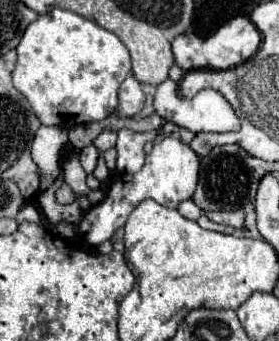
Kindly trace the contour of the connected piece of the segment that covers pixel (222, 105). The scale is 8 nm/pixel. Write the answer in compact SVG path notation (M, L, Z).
M165 80L163 84L157 86L157 94L155 94L155 112L165 118L167 122L173 122L181 128L187 128L191 132L235 132L241 124L239 118L235 114L235 110L231 108L231 104L213 90L201 90L195 98L193 104L179 104L177 98L177 84L173 80Z

